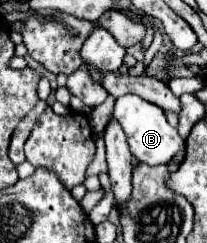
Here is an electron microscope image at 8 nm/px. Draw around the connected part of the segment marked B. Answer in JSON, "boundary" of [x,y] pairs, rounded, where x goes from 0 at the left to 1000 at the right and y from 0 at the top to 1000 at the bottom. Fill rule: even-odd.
{"boundary":[[[594,391],[565,407],[556,424],[556,457],[546,457],[556,498],[575,498],[585,531],[614,556],[614,588],[633,605],[633,638],[700,679],[807,679],[845,630],[874,613],[884,572],[865,564],[855,531],[826,523],[787,473],[787,449],[768,449],[758,432],[662,399],[662,391]]]}

